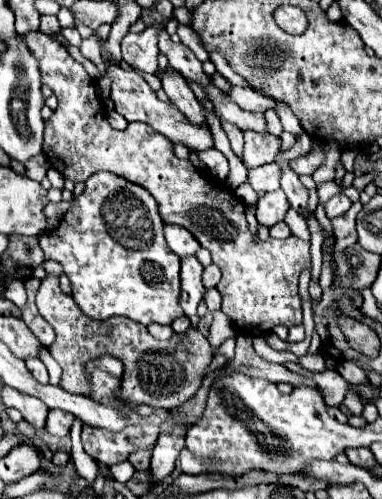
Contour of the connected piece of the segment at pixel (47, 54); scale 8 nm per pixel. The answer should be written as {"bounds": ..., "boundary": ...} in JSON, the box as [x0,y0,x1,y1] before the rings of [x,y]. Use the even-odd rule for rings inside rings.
{"bounds":[21,31,311,335],"boundary":[[[39,31],[25,33],[25,35],[21,35],[21,39],[25,39],[25,43],[29,43],[29,51],[33,51],[33,57],[37,59],[37,63],[41,67],[41,83],[51,87],[59,99],[57,109],[45,121],[43,149],[45,149],[49,163],[65,179],[71,179],[71,181],[87,181],[97,171],[111,171],[131,183],[145,187],[155,197],[155,201],[159,205],[161,219],[165,223],[183,225],[185,229],[189,229],[195,235],[195,239],[205,249],[209,249],[213,263],[219,265],[219,269],[223,273],[223,277],[217,285],[217,289],[223,297],[221,311],[225,315],[229,315],[229,319],[237,327],[243,327],[251,335],[263,335],[263,331],[269,333],[273,329],[271,321],[285,321],[283,323],[285,327],[293,327],[297,323],[302,323],[303,315],[298,285],[301,271],[311,261],[309,243],[301,241],[293,235],[287,239],[269,239],[269,241],[253,239],[253,233],[249,231],[249,223],[245,219],[245,205],[233,191],[227,191],[221,185],[213,185],[213,181],[209,177],[203,177],[203,173],[197,171],[191,161],[177,159],[173,153],[173,143],[169,143],[169,139],[165,139],[161,133],[153,131],[149,125],[129,123],[125,131],[115,131],[107,123],[105,115],[101,115],[101,101],[97,99],[99,95],[95,91],[95,81],[89,77],[85,67],[67,53],[67,49],[61,43],[57,43],[51,37],[45,37],[45,33],[39,33]]]}

